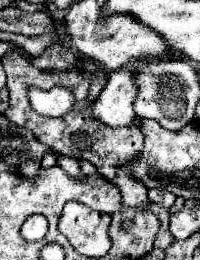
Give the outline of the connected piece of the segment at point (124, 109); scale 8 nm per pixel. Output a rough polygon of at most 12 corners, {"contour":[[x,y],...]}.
{"contour":[[126,68],[114,70],[92,106],[108,126],[136,122],[138,86]]}

